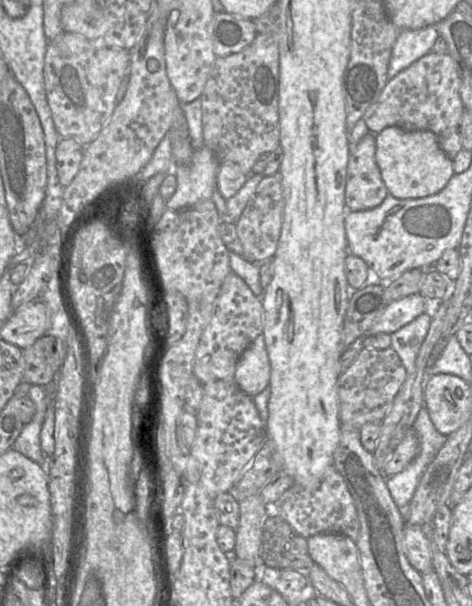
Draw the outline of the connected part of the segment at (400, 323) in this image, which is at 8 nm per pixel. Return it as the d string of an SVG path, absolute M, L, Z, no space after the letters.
M414 293L391 301L366 332L366 336L396 332L425 312L425 301L426 297L421 293Z

